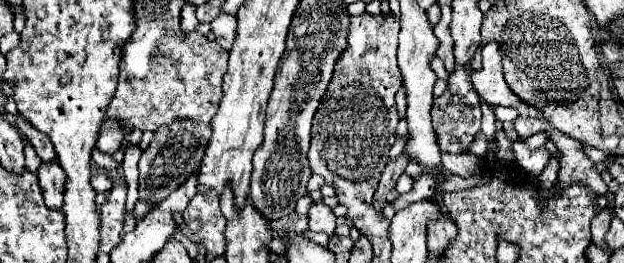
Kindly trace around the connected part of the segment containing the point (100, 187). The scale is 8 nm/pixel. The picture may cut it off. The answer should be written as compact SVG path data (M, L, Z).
M98 171L98 173L92 177L92 187L96 189L96 193L104 193L104 191L108 191L108 189L112 187L112 181L110 181L110 177L108 177L106 173Z

